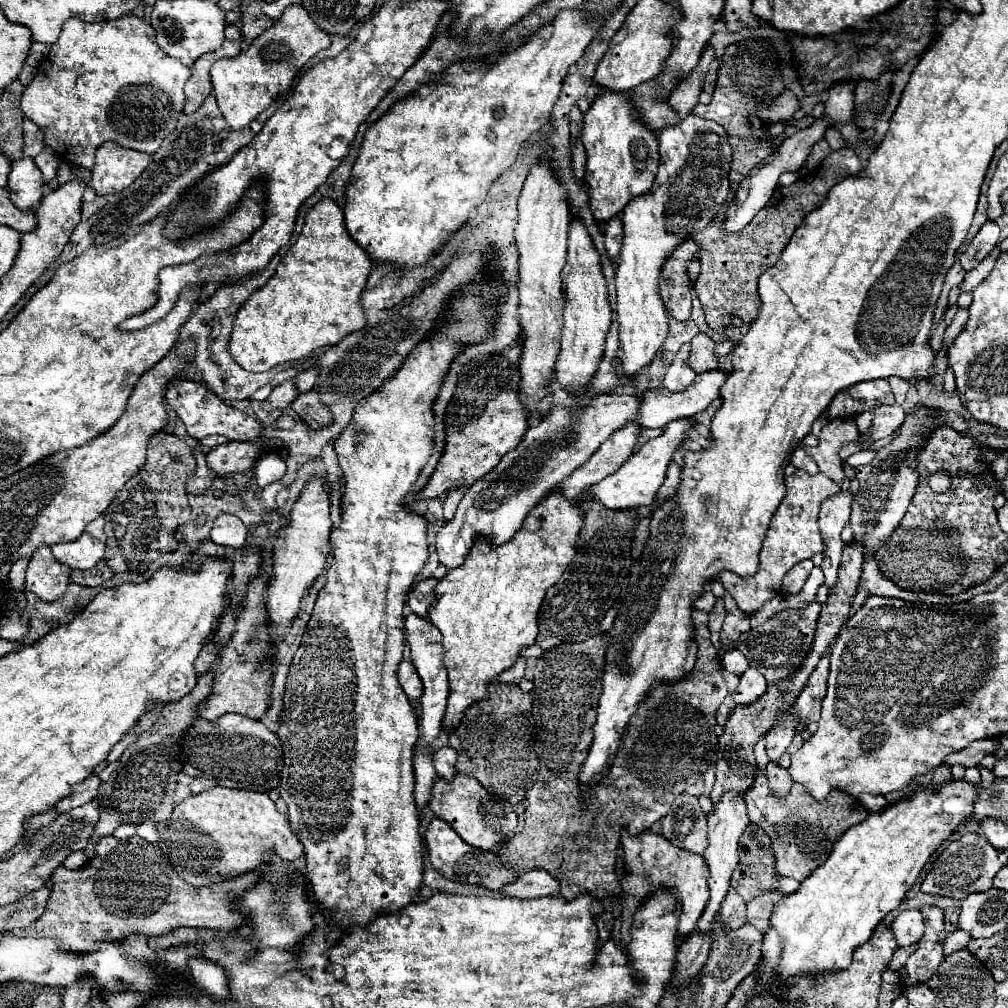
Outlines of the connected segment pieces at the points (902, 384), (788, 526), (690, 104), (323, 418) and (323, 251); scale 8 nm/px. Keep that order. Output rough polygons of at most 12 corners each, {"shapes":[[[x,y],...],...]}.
{"shapes":[[[888,378],[896,404],[902,404],[908,388],[918,384],[918,378]],[[796,470],[772,516],[758,572],[720,574],[752,614],[794,564],[824,550],[818,510],[840,484]],[[710,44],[694,72],[676,82],[670,106],[684,118],[696,104],[708,64],[714,60]],[[314,390],[300,394],[292,408],[312,428],[332,416]],[[332,200],[306,212],[228,342],[248,372],[364,326],[372,262]]]}

